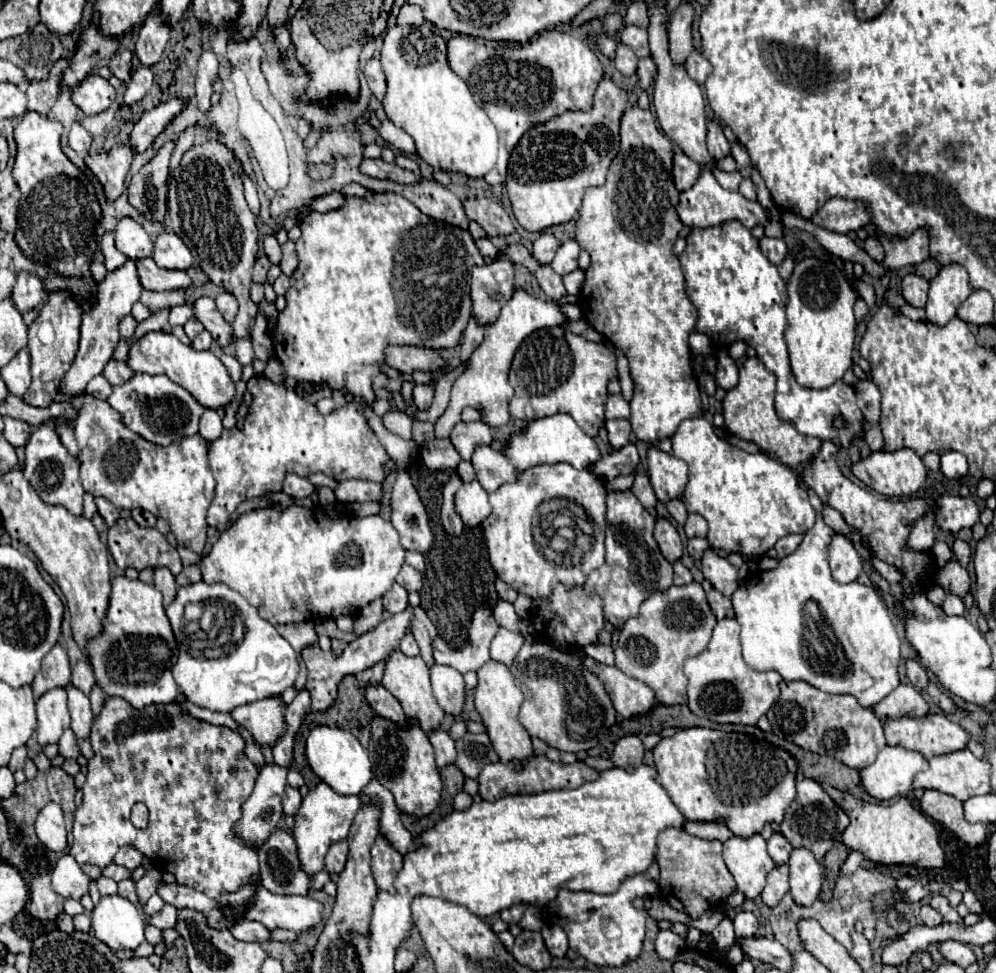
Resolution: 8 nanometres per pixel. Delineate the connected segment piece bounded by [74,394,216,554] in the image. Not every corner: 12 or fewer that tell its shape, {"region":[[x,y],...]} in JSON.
{"region":[[90,394],[80,482],[202,554],[216,480],[196,434],[166,448]]}

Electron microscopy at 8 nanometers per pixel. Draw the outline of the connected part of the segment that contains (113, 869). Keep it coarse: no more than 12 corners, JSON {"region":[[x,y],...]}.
{"region":[[110,864],[102,874],[120,882],[132,878],[132,870]]}

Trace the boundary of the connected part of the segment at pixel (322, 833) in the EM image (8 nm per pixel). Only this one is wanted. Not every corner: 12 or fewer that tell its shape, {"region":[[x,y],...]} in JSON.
{"region":[[320,782],[302,800],[292,836],[314,876],[334,842],[346,840],[358,796]]}

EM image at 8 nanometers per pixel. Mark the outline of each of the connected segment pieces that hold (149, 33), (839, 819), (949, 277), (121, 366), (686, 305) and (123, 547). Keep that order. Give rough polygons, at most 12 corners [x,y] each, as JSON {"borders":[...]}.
{"borders":[[[150,14],[136,36],[136,58],[156,66],[170,38],[162,14]],[[796,782],[780,834],[820,862],[848,816],[818,782]],[[942,266],[930,280],[926,320],[944,326],[972,294],[968,272]],[[110,360],[104,378],[112,384],[124,384],[134,372],[126,362]],[[638,104],[586,190],[576,304],[650,444],[704,416],[672,142]],[[118,518],[108,550],[118,568],[182,570],[178,550],[156,528]]]}

